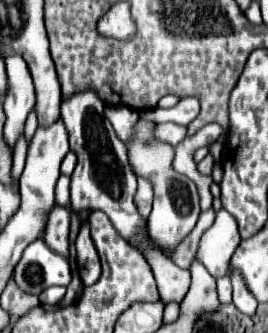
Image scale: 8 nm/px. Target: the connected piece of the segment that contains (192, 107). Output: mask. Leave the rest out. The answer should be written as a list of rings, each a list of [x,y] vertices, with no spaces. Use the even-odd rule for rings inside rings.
[[[186,97],[186,99],[180,99],[174,107],[170,109],[146,109],[140,113],[142,119],[150,119],[150,121],[156,121],[156,123],[180,123],[180,125],[188,125],[196,119],[200,111],[200,103],[194,99],[194,97]]]

